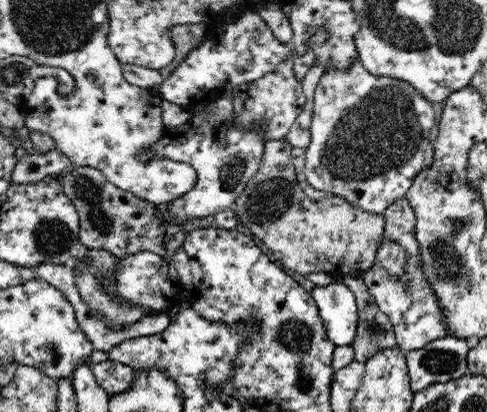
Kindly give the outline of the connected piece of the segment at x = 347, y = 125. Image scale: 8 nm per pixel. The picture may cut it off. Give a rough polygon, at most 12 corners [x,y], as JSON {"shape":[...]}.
{"shape":[[354,60],[315,87],[304,178],[371,214],[425,169],[436,109]]}

